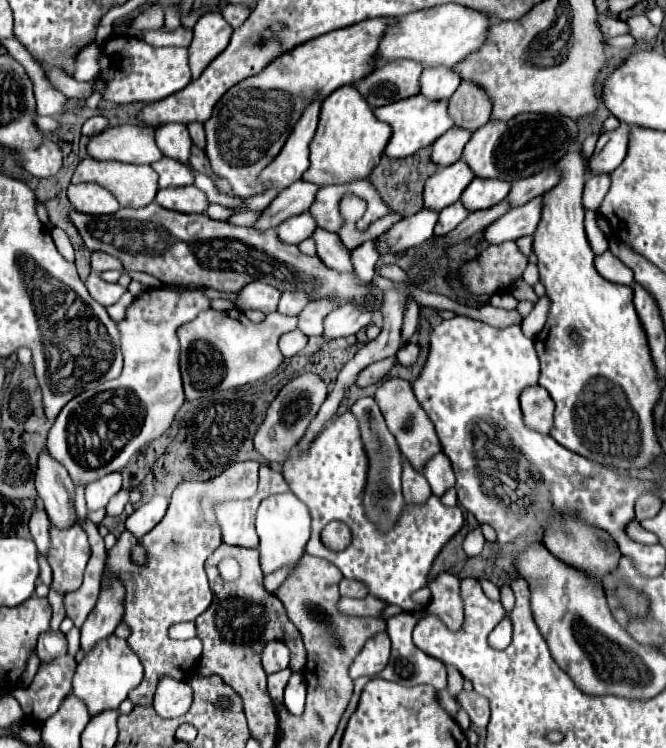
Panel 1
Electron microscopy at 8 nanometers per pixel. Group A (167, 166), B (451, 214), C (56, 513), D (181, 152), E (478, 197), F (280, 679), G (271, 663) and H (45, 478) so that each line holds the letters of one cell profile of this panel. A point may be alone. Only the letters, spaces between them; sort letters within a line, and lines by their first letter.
A
B
C H
D
E
F
G

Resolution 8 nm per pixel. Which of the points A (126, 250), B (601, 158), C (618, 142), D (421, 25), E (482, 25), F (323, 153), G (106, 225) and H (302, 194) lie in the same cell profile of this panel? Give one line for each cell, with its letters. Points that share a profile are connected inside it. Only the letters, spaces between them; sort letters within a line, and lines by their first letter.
A G
B C
D E
F
H

